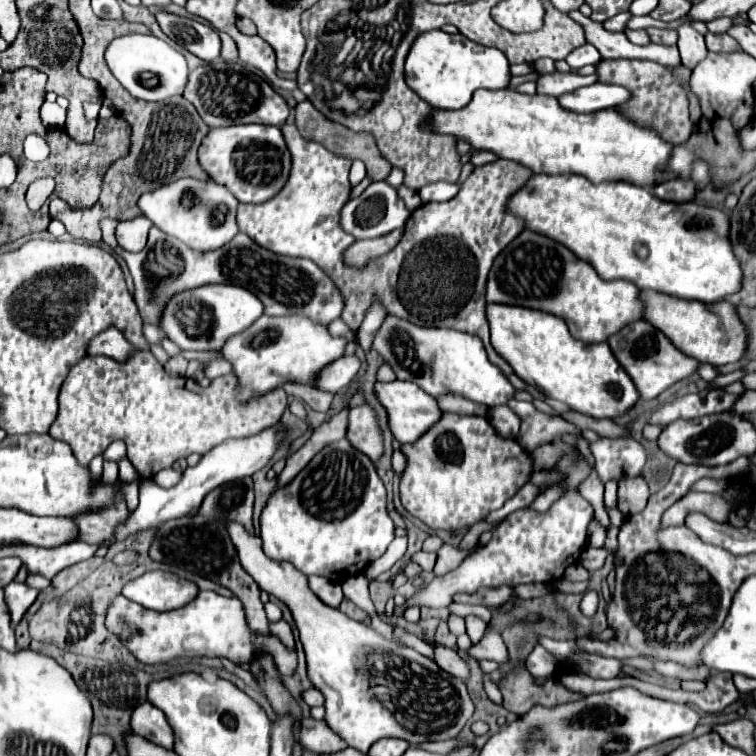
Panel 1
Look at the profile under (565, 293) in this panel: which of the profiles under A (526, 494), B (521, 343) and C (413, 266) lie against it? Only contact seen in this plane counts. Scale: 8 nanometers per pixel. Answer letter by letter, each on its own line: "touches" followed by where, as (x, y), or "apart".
A: apart
B: touches (550, 314)
C: touches (494, 260)

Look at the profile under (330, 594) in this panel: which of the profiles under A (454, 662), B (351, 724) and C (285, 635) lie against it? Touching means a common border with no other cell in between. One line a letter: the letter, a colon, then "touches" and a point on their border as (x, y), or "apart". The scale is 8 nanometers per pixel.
A: apart
B: touches (318, 596)
C: apart

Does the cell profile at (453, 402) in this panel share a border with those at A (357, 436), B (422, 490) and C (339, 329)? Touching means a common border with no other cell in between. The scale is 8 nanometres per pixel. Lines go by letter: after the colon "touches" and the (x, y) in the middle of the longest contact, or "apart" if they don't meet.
A: apart
B: touches (464, 414)
C: apart

